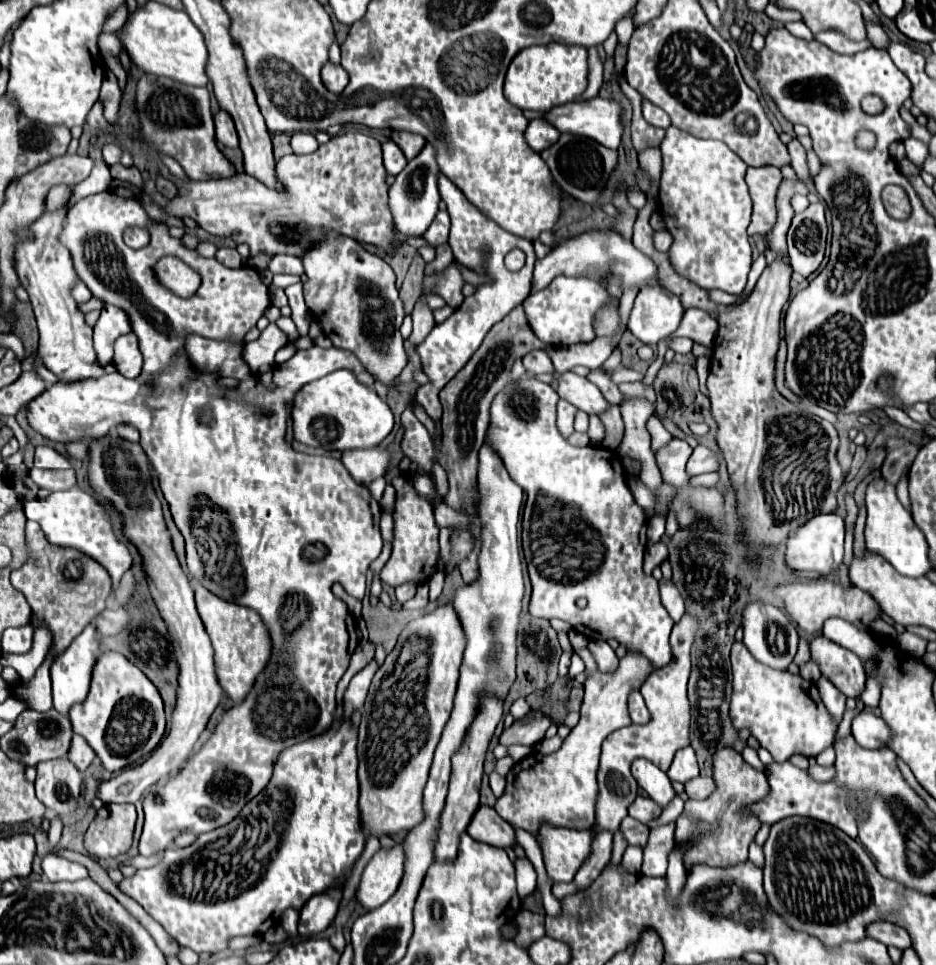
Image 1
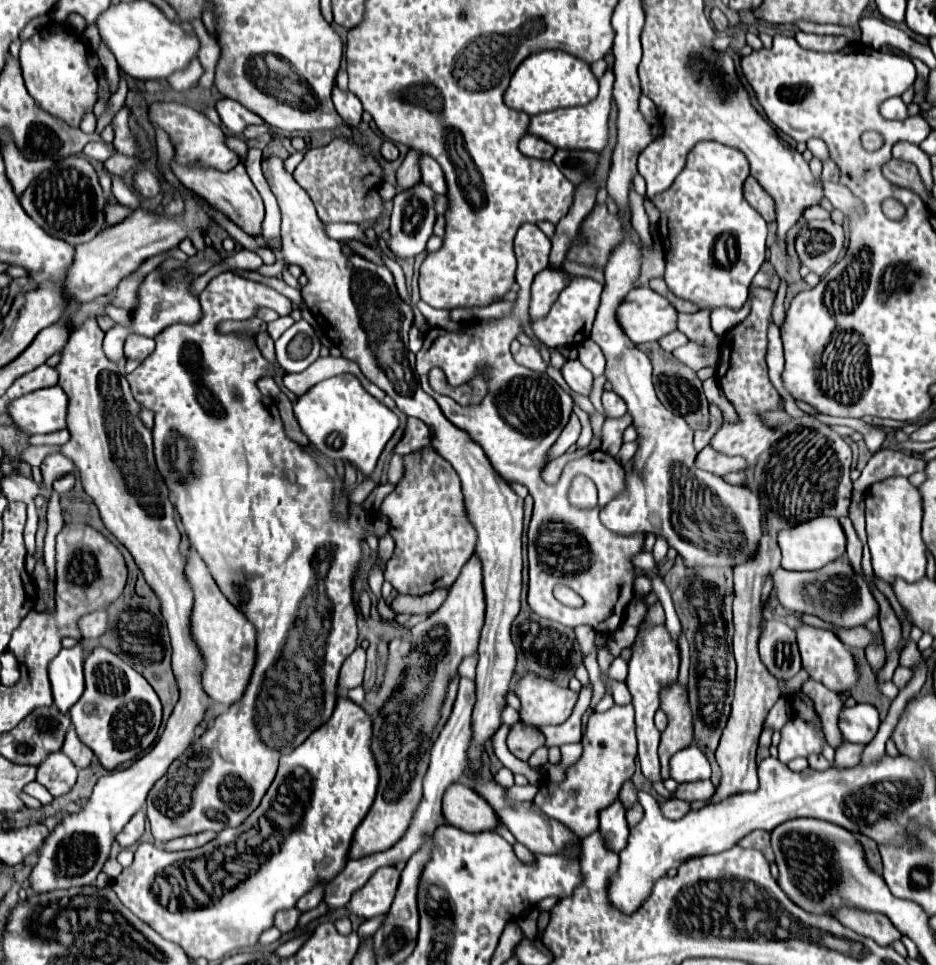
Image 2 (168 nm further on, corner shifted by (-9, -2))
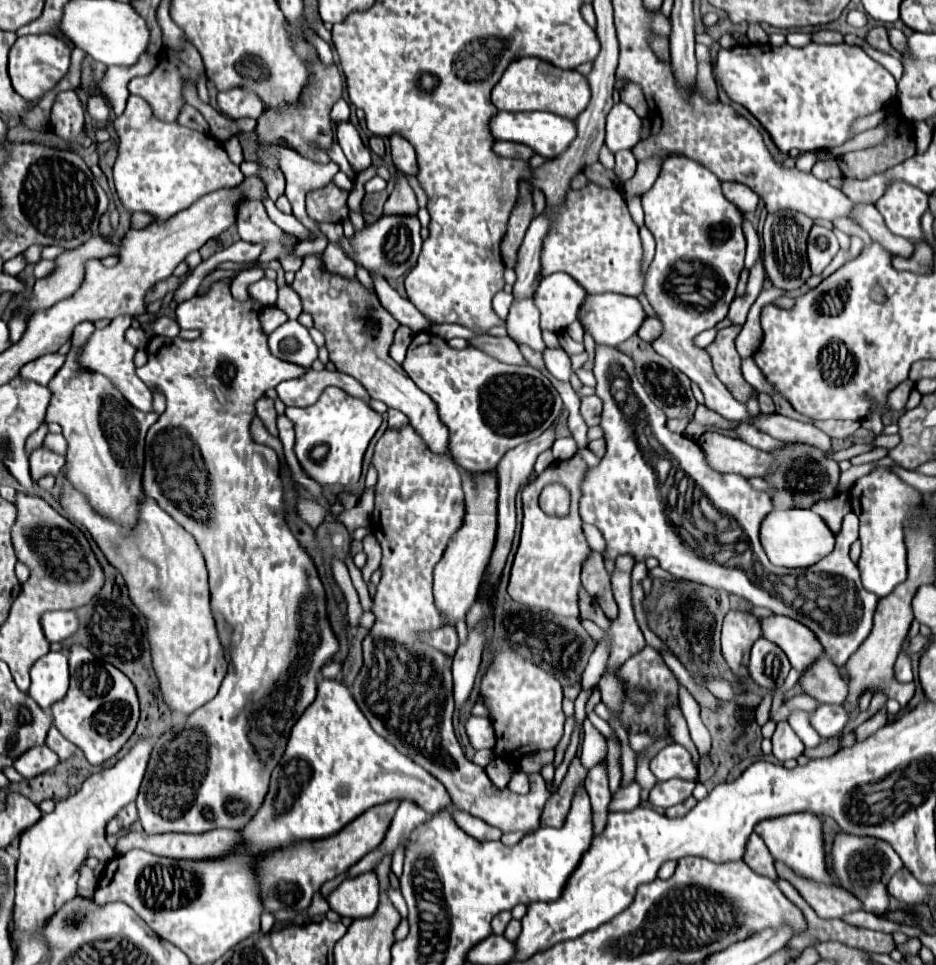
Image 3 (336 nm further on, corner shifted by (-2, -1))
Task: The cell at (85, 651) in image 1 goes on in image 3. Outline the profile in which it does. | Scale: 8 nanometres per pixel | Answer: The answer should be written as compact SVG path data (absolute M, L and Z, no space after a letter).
M49 651L31 667L29 695L43 711L49 711L69 689L69 663L65 651Z

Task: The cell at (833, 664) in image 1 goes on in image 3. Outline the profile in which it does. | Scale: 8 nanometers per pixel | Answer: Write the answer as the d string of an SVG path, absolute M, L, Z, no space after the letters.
M773 615L763 619L763 637L777 643L791 661L791 667L803 675L817 657L825 657L825 649L819 645L817 635L791 617Z

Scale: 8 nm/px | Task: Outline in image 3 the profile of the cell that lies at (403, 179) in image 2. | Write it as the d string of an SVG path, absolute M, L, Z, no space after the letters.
M397 171L395 189L387 199L383 213L385 215L415 215L417 213L417 199L403 171Z

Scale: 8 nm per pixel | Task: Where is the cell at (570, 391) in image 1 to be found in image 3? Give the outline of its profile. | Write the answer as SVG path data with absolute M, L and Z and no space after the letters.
M545 349L543 359L545 359L545 365L547 365L547 371L555 379L569 381L573 367L571 367L571 361L569 361L569 355L563 349Z

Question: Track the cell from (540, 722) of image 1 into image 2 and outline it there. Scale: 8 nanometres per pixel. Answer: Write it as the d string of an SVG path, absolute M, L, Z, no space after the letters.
M522 722L514 724L508 732L508 748L510 752L520 758L520 760L528 760L532 756L532 752L536 748L544 746L544 736L540 730L532 728L532 726L526 726Z

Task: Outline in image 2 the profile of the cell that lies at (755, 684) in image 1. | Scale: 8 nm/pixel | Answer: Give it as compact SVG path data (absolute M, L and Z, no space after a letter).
M790 718L782 728L782 742L778 744L780 762L788 764L798 756L820 754L824 744L824 734L818 732L812 724L804 722L802 718Z

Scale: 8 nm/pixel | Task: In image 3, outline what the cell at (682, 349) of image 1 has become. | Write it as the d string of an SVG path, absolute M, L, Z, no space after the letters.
M647 317L647 319L645 319L645 323L641 325L641 329L639 329L639 333L637 333L637 335L639 335L643 341L653 343L657 337L661 337L661 331L663 331L661 321L659 321L659 319L655 319L655 317Z

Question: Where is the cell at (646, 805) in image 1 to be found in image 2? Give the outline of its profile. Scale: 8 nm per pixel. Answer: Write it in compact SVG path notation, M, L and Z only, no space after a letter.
M668 800L660 808L662 808L664 816L668 816L670 820L680 820L682 816L686 816L690 812L690 804L684 800Z

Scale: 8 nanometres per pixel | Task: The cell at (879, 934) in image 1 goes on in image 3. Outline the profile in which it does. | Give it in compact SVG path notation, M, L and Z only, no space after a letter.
M775 863L775 869L779 877L795 885L795 889L803 895L803 899L813 907L813 911L821 919L843 919L853 911L863 911L861 901L843 887L813 883L811 879L799 877L793 871L789 871L789 867L785 867L783 863Z

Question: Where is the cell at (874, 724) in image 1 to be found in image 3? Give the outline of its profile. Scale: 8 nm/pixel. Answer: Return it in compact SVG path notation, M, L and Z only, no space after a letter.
M821 705L811 715L811 725L823 739L839 737L851 719L851 711L843 705Z

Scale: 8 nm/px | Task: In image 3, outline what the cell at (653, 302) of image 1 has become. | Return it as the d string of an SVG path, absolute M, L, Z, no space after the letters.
M605 293L605 295L587 295L583 307L581 307L581 323L583 329L589 331L595 339L595 343L605 343L605 345L621 345L629 337L637 335L641 329L641 323L647 319L647 313L637 297L625 297L617 293Z

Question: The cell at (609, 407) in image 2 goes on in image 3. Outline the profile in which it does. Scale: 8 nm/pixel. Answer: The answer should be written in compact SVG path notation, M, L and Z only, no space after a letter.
M597 395L581 399L581 415L589 427L601 423L601 411L603 411L603 403Z

